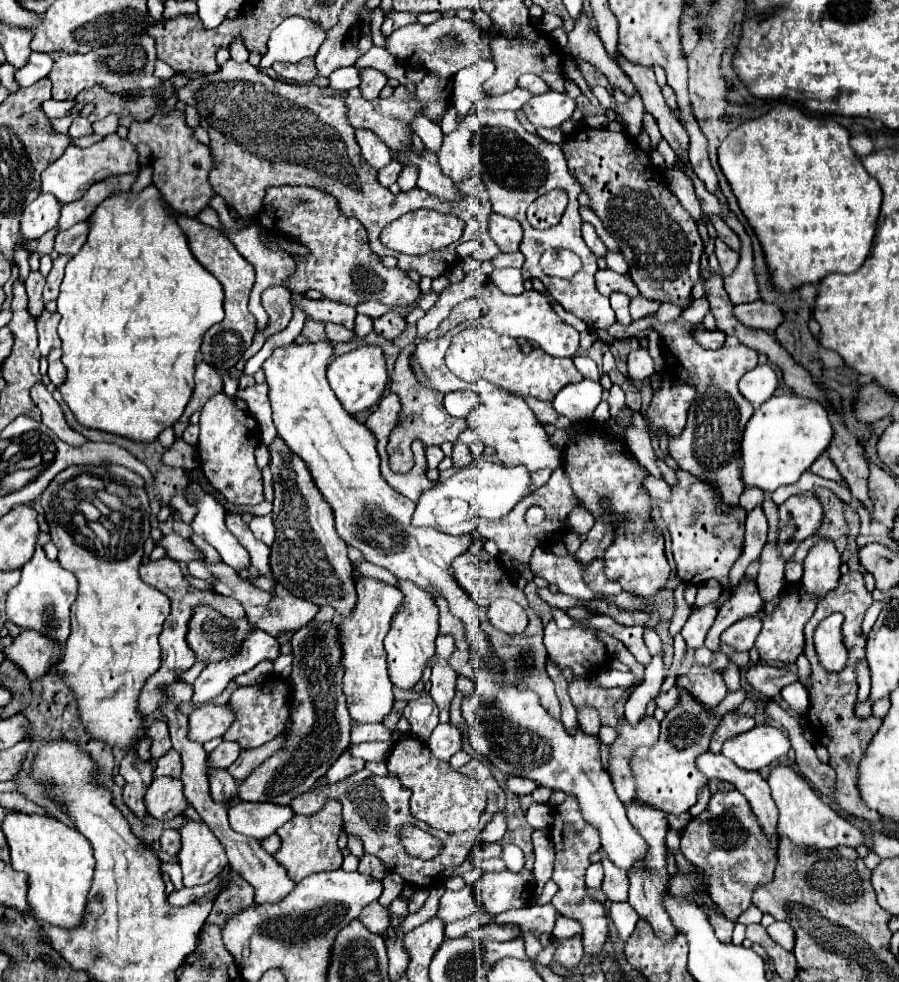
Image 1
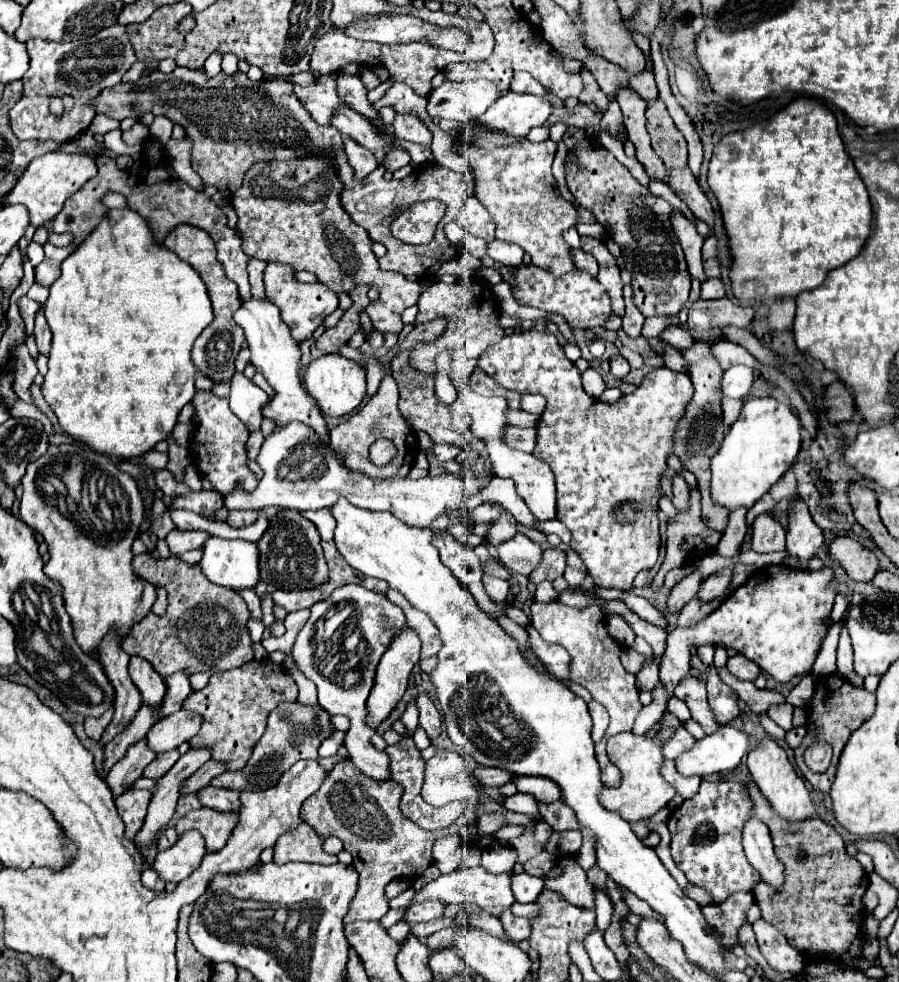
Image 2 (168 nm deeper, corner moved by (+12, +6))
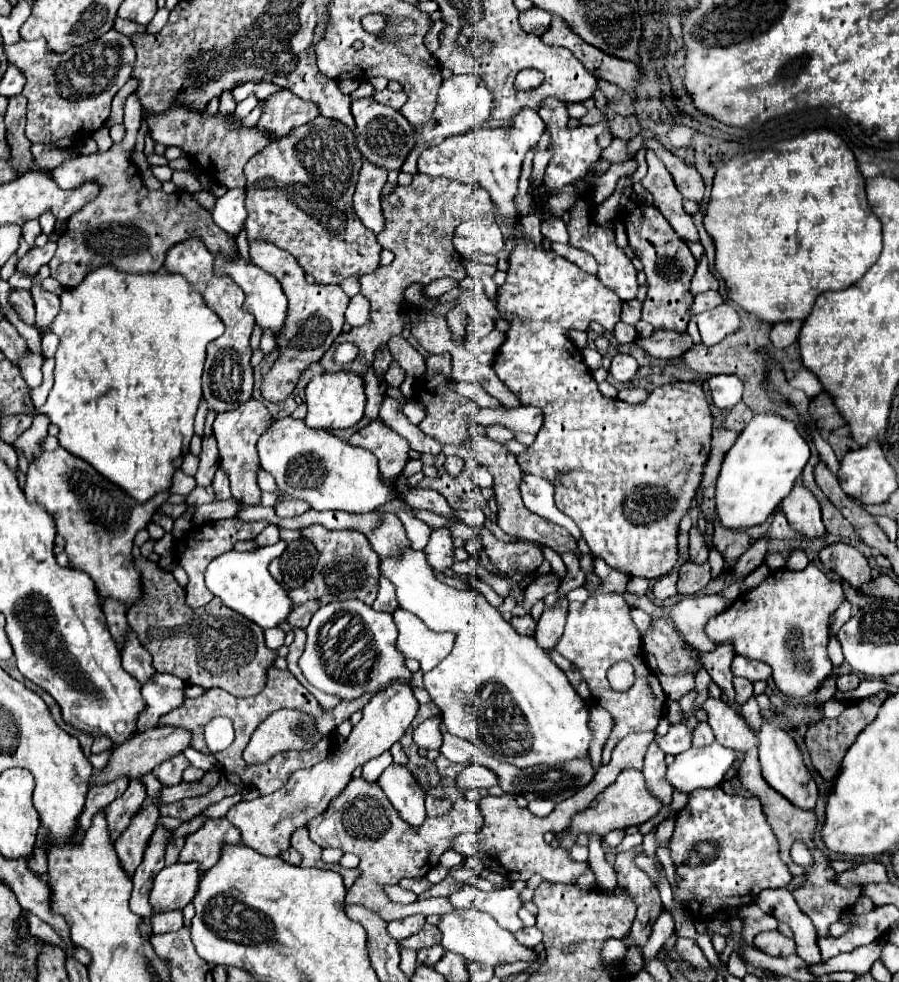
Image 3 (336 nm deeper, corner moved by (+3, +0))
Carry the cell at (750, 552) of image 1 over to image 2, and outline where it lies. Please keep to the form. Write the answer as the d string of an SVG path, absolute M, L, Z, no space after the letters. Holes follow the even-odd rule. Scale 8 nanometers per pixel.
M730 567L724 568L721 571L716 571L716 573L712 573L712 575L702 583L698 597L700 597L702 601L712 601L712 599L720 597L720 595L728 589L732 574L733 570Z

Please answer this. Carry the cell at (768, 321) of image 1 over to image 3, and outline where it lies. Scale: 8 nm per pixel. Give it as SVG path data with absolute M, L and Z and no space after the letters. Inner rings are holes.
M723 303L717 309L705 311L697 315L697 325L699 325L699 333L705 345L715 345L721 339L725 339L727 335L735 333L741 327L741 317L739 313Z

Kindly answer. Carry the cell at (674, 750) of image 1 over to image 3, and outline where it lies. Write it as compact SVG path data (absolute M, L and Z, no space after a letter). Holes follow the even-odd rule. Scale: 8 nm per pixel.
M623 769L621 775L617 777L617 781L613 785L609 785L603 793L599 793L595 797L595 803L585 811L585 813L577 813L577 817L573 817L573 825L567 829L569 835L565 839L561 839L561 847L567 849L575 843L575 837L579 833L597 833L597 835L605 835L609 831L621 829L625 831L631 825L643 825L649 819L653 819L659 811L663 809L663 803L659 797L651 795L651 791L647 789L645 777L639 769Z

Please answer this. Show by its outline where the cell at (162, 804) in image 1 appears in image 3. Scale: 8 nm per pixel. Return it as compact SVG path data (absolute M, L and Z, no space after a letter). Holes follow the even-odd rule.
M145 803L133 815L133 819L127 825L127 829L117 837L115 849L117 849L117 855L121 859L121 865L129 873L135 873L137 865L141 863L145 845L147 845L153 829L157 825L157 819L159 819L159 811L153 805Z

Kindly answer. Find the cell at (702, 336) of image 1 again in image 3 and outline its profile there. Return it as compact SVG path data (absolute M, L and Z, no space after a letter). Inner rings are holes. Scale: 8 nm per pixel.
M670 330L654 331L649 339L639 337L635 343L641 349L645 349L651 357L659 357L659 359L681 357L685 351L693 347L693 341L686 332L677 333Z

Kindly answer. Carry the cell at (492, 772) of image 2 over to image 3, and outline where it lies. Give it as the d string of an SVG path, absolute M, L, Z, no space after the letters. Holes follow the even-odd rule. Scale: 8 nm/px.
M467 765L465 771L461 771L457 775L457 787L459 789L489 789L493 785L499 785L499 779L497 775L487 769L487 767L481 767L481 765Z

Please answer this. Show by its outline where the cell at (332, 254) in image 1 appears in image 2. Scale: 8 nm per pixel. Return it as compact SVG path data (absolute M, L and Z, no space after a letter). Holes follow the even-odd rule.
M308 155L304 159L252 165L244 175L240 191L232 195L244 253L262 261L288 263L296 271L310 271L334 293L350 293L354 285L372 285L380 291L378 303L370 303L368 307L374 327L380 333L398 335L404 327L400 319L402 311L416 305L432 281L410 283L400 273L380 271L370 235L342 209L342 189L336 177L336 163L332 163L330 155Z

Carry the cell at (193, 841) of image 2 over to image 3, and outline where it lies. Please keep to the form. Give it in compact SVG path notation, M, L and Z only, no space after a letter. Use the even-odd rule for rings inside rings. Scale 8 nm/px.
M175 863L163 867L151 889L151 905L159 909L183 909L197 895L197 887L201 881L199 863Z

